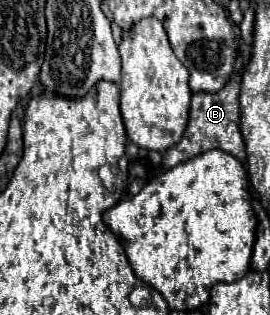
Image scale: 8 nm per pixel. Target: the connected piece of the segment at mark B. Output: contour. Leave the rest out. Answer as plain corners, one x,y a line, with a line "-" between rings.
238,54
234,66
231,80
227,82
227,86
215,94
207,94
207,92
195,92
191,96
191,110
189,110
189,124
187,130
183,134
183,138
167,148
163,152
163,160
161,160
161,170
169,170
173,166
177,166
179,162
185,162
187,158
195,158
207,150
223,150
231,156
235,156
237,160
245,160
245,140
241,136
239,130
239,120
241,120
241,106
239,106
240,84
236,80
236,75
241,70
243,62
241,55

